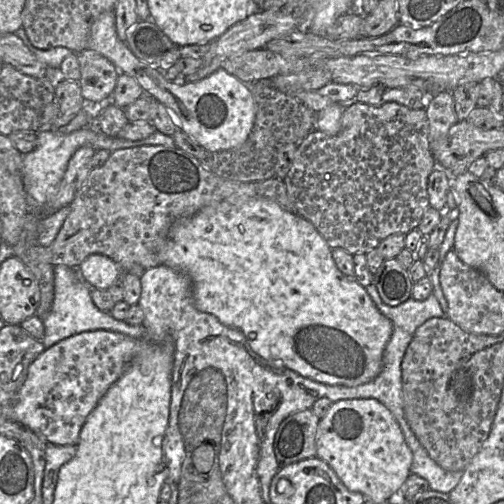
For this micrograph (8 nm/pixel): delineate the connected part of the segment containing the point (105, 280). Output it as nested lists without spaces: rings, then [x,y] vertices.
[[[102,254],[89,255],[78,267],[83,280],[91,287],[107,290],[118,276],[125,273],[120,266]]]

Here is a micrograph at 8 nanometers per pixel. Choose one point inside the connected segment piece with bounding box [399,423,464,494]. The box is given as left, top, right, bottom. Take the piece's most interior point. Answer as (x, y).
(441, 480)

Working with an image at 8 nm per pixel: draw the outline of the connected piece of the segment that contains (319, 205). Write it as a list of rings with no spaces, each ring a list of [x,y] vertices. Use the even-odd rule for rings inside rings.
[[[354,100],[344,106],[341,130],[337,135],[330,136],[315,129],[303,140],[295,152],[292,166],[283,181],[296,213],[313,224],[331,249],[342,248],[352,255],[366,254],[376,249],[390,235],[406,235],[413,229],[417,229],[425,211],[430,207],[427,182],[429,175],[436,167],[438,166],[429,143],[429,122],[425,109],[410,109],[396,102],[368,105]]]

